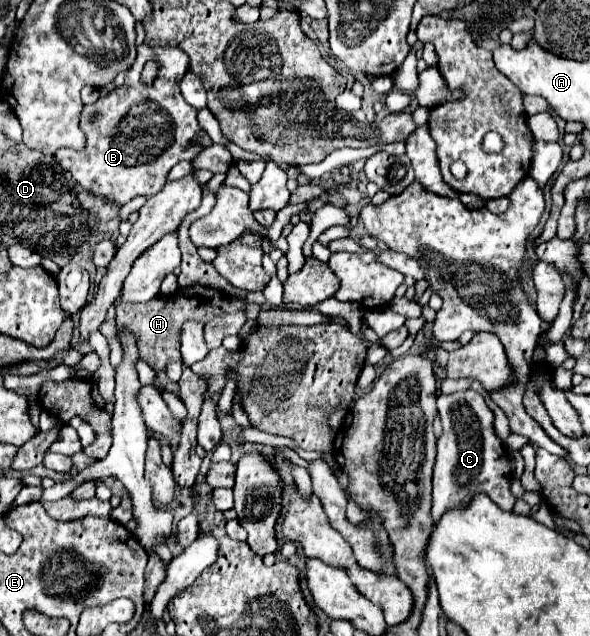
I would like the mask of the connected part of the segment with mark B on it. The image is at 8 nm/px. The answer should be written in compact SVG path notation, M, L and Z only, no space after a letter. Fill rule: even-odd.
M141 47L141 51L137 51L137 59L133 61L133 65L127 69L127 77L125 83L121 87L115 87L107 97L99 97L99 101L95 101L93 105L85 105L81 111L81 131L85 133L85 149L75 151L75 149L57 149L55 151L55 161L59 167L63 167L65 171L69 171L73 175L73 179L91 195L101 197L105 203L111 205L125 205L135 197L153 197L157 195L163 185L165 185L165 175L171 171L171 167L175 167L181 159L189 159L193 161L205 147L201 143L195 141L195 137L201 133L201 125L197 121L197 109L193 109L189 103L185 103L185 99L181 97L179 91L179 83L181 77L187 73L187 57L185 53L181 53L181 49L173 49L173 47L165 47L165 49L147 49ZM147 59L155 59L159 63L159 73L155 79L155 85L149 89L145 87L139 77L141 77L141 69L145 65ZM141 105L141 115L139 119L125 119L127 113ZM97 113L97 119L91 121L91 117Z

